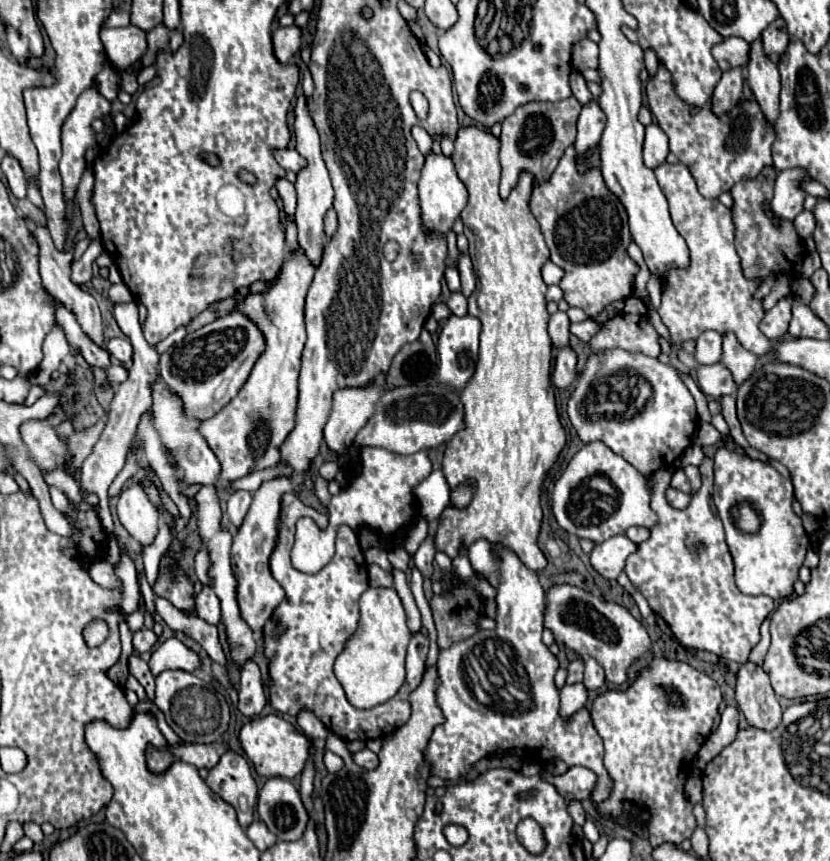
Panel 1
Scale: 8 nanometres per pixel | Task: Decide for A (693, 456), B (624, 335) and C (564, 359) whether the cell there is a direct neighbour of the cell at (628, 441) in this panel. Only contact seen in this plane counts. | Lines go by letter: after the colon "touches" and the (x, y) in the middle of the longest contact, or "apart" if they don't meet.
A: touches (682, 454)
B: touches (626, 350)
C: touches (575, 379)

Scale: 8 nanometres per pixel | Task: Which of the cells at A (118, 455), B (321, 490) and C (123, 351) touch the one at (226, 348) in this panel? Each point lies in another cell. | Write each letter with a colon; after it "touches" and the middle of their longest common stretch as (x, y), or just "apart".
A: touches (157, 366)
B: apart
C: apart

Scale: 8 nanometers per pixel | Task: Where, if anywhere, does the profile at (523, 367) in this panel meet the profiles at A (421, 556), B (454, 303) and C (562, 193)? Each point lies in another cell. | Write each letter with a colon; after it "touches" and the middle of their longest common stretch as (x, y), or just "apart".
A: touches (434, 543)
B: touches (467, 305)
C: touches (538, 222)

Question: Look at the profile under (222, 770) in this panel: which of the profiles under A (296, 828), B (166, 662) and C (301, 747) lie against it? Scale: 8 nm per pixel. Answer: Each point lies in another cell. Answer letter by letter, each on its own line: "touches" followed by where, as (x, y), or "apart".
A: touches (256, 803)
B: apart
C: touches (248, 761)

